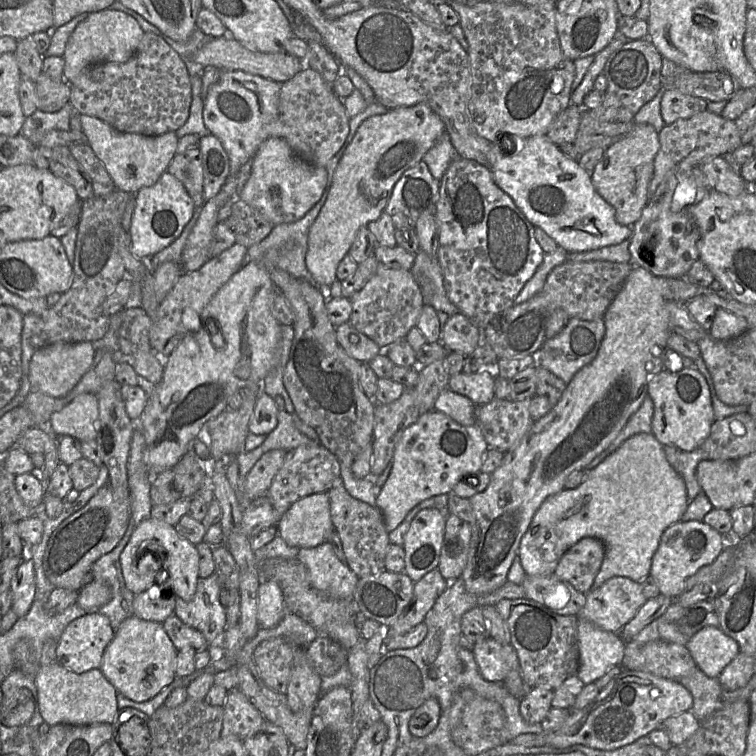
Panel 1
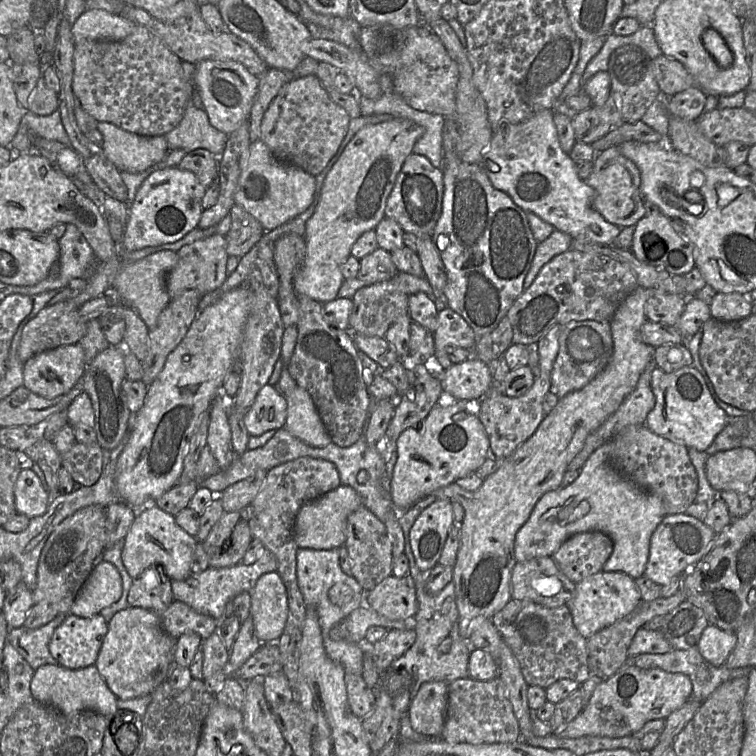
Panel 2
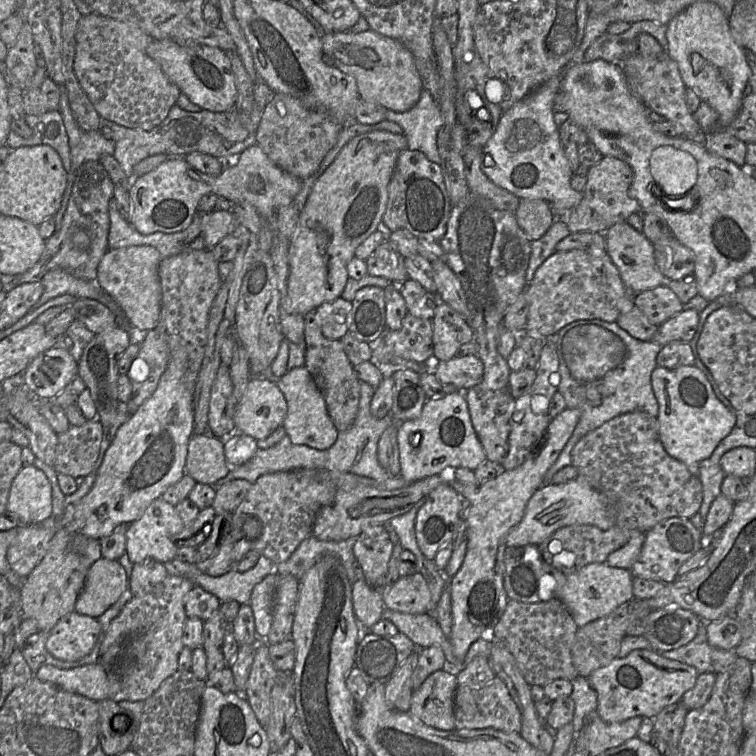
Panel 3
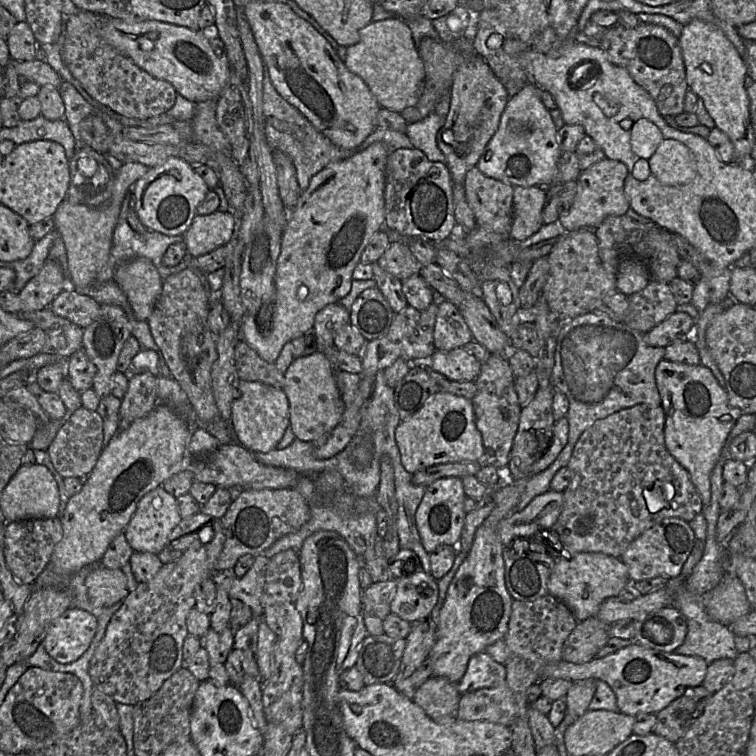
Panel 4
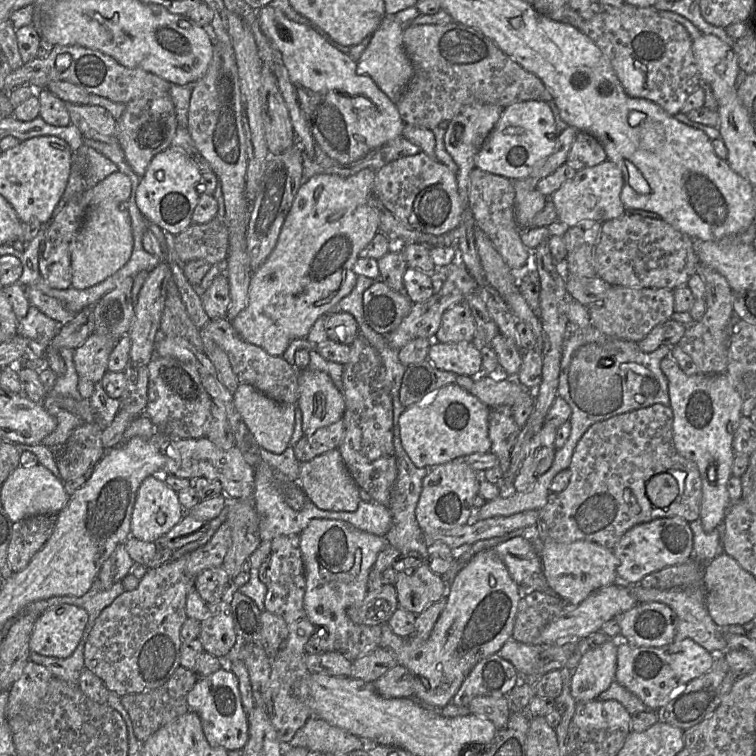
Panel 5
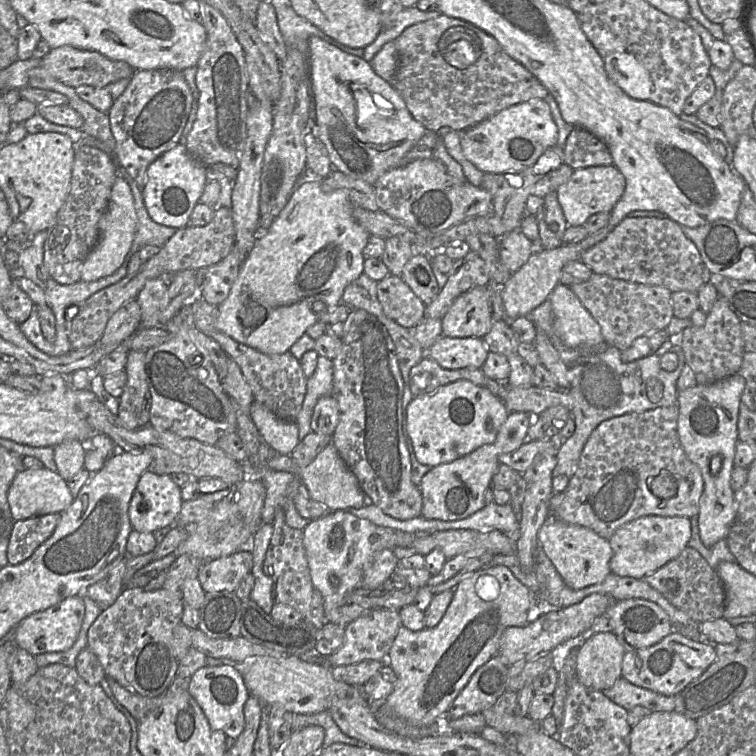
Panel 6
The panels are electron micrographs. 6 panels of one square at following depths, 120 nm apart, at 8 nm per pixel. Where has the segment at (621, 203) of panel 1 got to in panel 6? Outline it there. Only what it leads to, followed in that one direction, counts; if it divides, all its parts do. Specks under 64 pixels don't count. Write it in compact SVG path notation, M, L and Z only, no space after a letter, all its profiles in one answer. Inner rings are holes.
M591 166L573 171L567 182L557 191L557 199L569 226L583 225L588 218L599 212L611 212L626 188L624 175L615 166Z

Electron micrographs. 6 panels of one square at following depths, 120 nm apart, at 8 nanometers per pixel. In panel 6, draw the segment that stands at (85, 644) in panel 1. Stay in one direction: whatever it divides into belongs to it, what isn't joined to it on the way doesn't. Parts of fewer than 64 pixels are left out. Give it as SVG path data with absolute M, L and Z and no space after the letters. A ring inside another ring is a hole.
M81 595L68 597L49 608L32 613L16 625L13 641L33 656L69 650L75 643L85 615Z

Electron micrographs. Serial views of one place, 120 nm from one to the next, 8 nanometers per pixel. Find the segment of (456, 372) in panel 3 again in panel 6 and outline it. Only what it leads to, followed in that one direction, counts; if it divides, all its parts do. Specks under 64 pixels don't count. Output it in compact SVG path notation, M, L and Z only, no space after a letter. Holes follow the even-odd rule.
M441 335L428 349L427 356L448 370L462 368L480 369L489 350L482 338L450 338Z

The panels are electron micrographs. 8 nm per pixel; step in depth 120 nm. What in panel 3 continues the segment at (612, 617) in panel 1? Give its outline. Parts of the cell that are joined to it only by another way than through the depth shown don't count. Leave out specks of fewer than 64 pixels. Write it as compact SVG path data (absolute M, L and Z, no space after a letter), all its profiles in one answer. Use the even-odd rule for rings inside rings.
M592 563L566 576L559 599L570 611L578 628L589 622L605 617L622 604L634 599L634 577L630 570L615 568L606 563Z

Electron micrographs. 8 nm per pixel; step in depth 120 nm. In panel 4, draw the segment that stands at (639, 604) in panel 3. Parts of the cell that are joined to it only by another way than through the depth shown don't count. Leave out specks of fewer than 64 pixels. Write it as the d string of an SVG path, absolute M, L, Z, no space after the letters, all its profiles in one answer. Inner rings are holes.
M589 617L578 622L562 647L562 661L583 664L594 659L610 638L611 624Z

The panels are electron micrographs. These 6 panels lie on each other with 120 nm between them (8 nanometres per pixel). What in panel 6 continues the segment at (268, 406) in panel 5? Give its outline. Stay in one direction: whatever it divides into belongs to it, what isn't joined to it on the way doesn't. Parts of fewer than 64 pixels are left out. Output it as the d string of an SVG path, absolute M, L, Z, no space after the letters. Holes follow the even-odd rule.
M253 401L249 416L255 424L261 439L280 455L290 455L299 443L296 421L277 417L267 407Z

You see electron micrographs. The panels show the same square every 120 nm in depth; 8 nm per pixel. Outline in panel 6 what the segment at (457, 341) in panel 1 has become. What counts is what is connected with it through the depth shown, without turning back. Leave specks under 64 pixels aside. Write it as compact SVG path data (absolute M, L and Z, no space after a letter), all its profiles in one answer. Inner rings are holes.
M476 286L457 297L441 321L443 336L483 338L492 326L490 288Z

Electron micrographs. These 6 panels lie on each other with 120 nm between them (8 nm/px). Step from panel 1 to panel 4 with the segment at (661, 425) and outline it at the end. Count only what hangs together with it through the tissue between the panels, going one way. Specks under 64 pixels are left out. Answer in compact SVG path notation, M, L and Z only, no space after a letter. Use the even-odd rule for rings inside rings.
M662 359L655 369L655 382L665 414L666 449L688 472L703 506L708 506L711 500L710 474L742 412L730 405L726 390L702 365L684 365Z

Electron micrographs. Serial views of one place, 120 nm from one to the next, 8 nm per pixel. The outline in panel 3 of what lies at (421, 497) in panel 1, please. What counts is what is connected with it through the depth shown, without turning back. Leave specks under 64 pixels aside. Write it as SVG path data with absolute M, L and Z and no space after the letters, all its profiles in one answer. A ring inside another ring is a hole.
M455 391L439 399L427 399L419 417L401 421L397 442L400 475L409 483L439 475L447 467L475 470L486 460L462 391Z

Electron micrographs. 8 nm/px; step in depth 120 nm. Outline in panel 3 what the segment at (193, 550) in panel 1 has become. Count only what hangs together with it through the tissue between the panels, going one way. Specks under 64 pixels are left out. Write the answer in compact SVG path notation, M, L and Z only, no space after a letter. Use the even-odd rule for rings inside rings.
M162 497L155 499L143 512L141 517L129 524L126 532L126 554L131 563L142 563L154 560L165 563L176 558L178 547L172 537L179 534L184 524L175 506L166 502Z

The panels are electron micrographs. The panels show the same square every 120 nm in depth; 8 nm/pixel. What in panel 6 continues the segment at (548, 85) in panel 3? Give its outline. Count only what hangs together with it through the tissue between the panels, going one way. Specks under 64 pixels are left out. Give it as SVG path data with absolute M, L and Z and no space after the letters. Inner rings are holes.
M538 98L510 106L458 132L465 159L483 173L501 174L525 169L557 143L557 126L550 107L544 99Z

